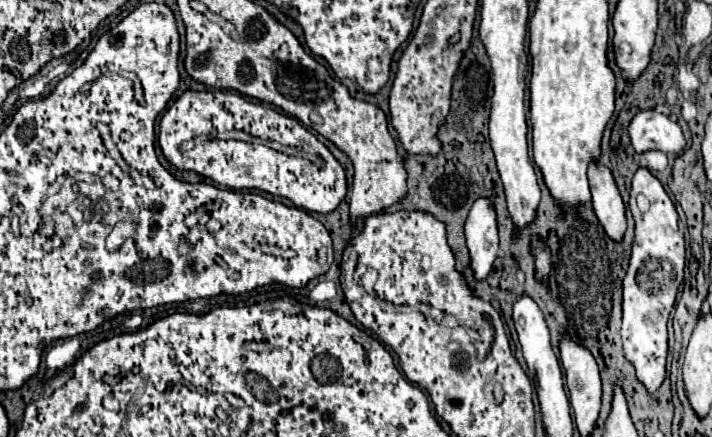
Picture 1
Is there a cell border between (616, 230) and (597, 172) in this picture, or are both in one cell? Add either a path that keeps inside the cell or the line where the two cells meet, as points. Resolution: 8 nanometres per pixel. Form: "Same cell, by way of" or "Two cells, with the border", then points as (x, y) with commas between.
Same cell, by way of (610, 212)

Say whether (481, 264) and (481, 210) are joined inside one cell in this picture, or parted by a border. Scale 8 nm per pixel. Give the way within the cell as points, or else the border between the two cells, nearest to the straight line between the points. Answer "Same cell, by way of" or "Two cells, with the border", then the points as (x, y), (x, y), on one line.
Same cell, by way of (479, 237)

